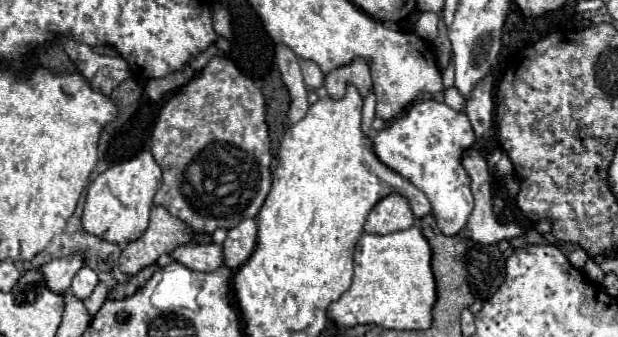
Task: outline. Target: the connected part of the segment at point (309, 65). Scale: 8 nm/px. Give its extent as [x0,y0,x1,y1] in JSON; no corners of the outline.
[300,61,324,89]

